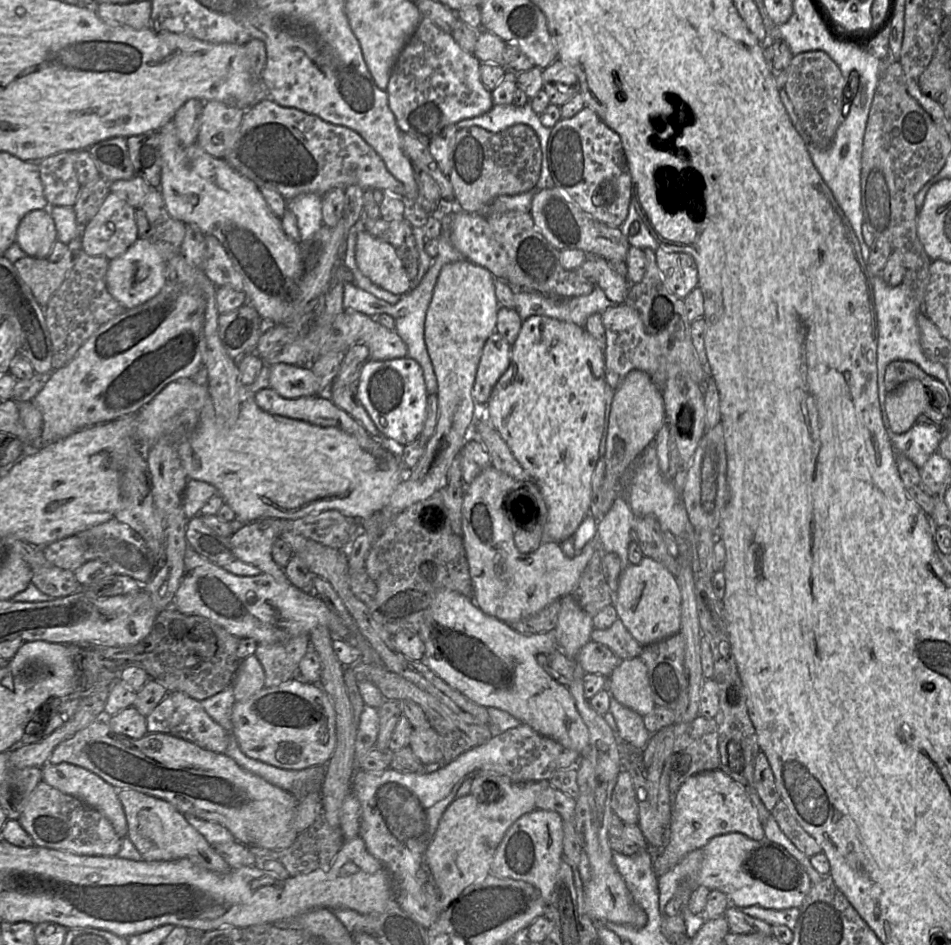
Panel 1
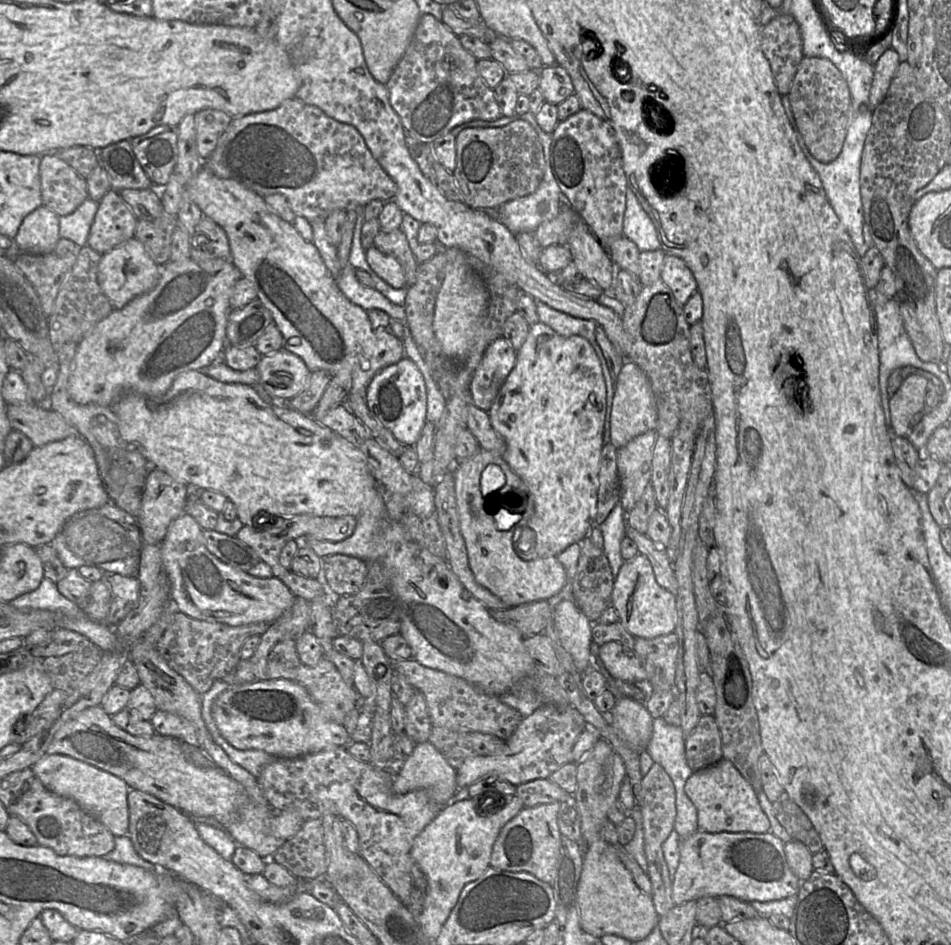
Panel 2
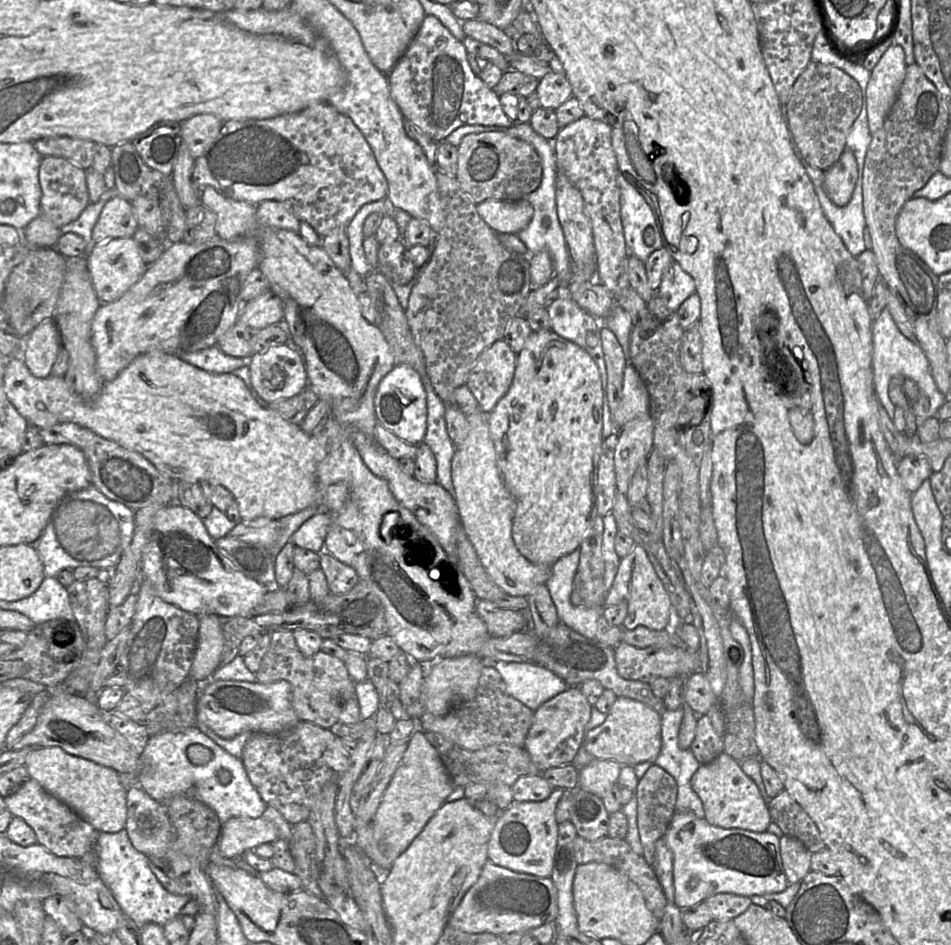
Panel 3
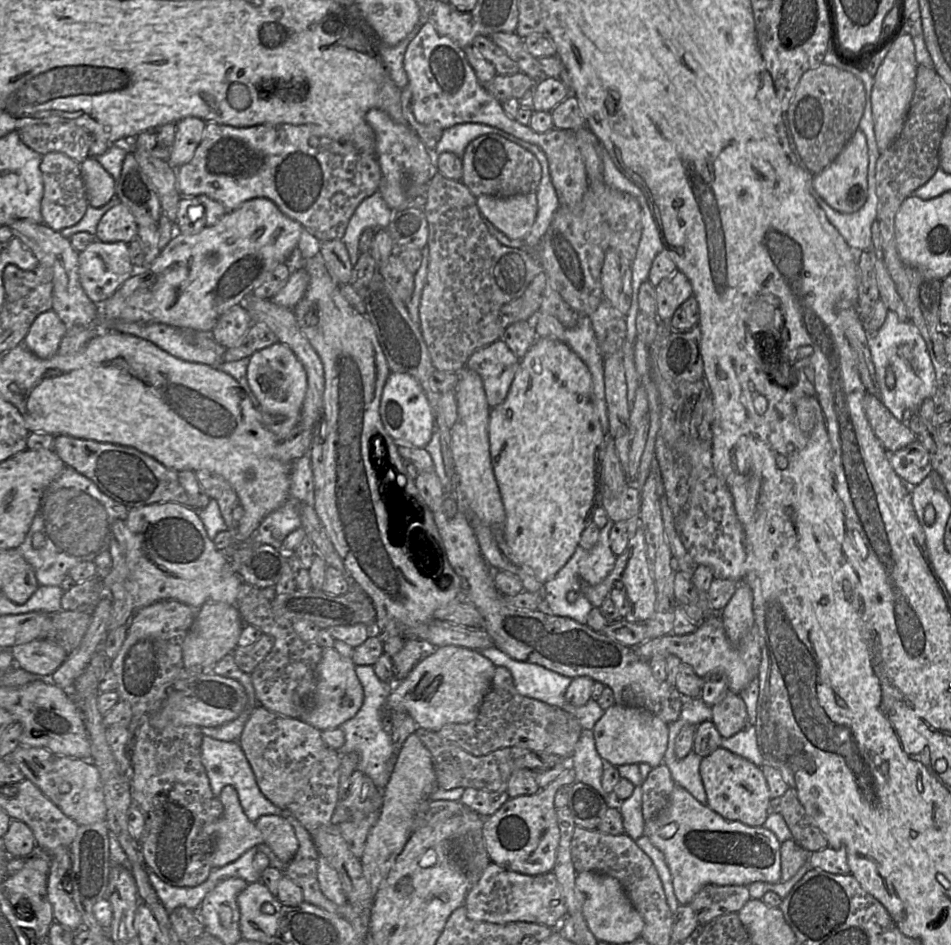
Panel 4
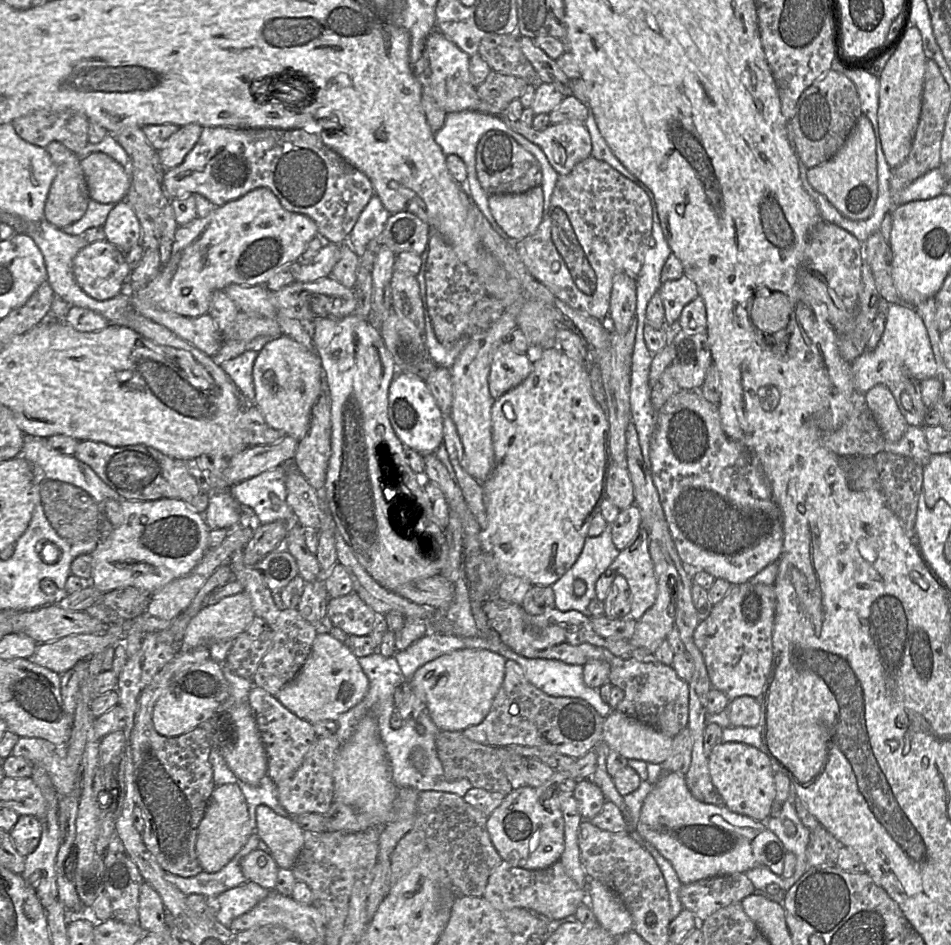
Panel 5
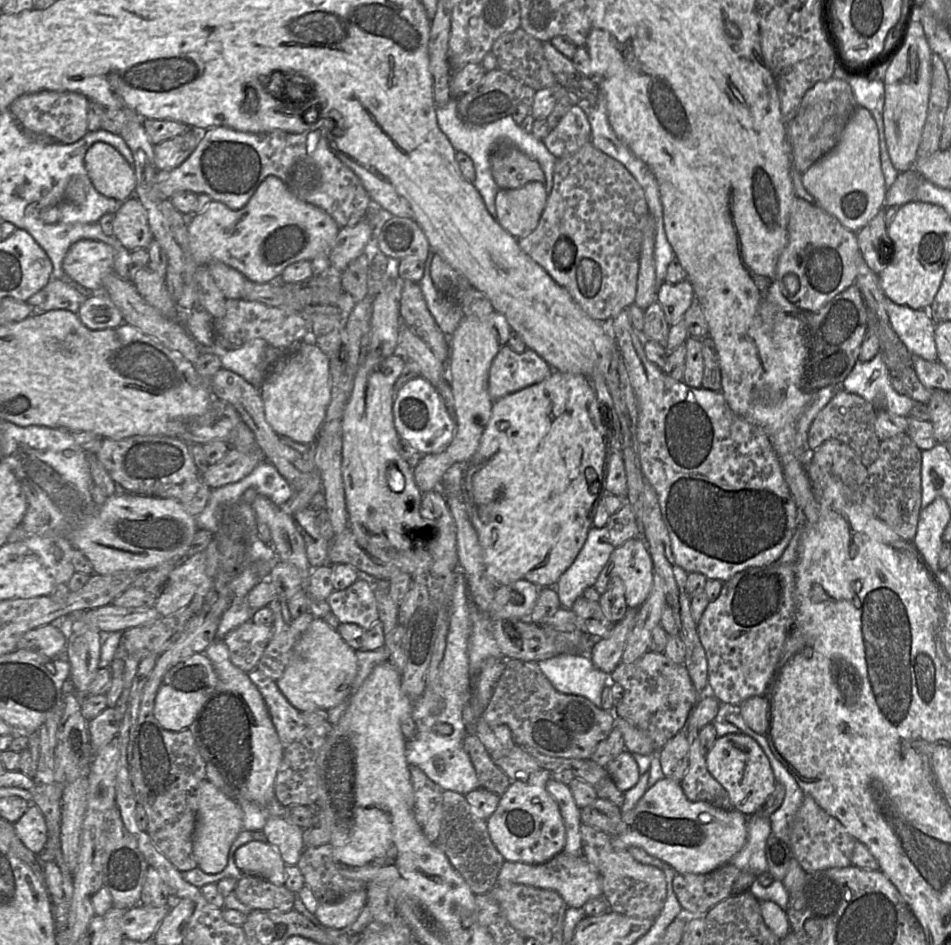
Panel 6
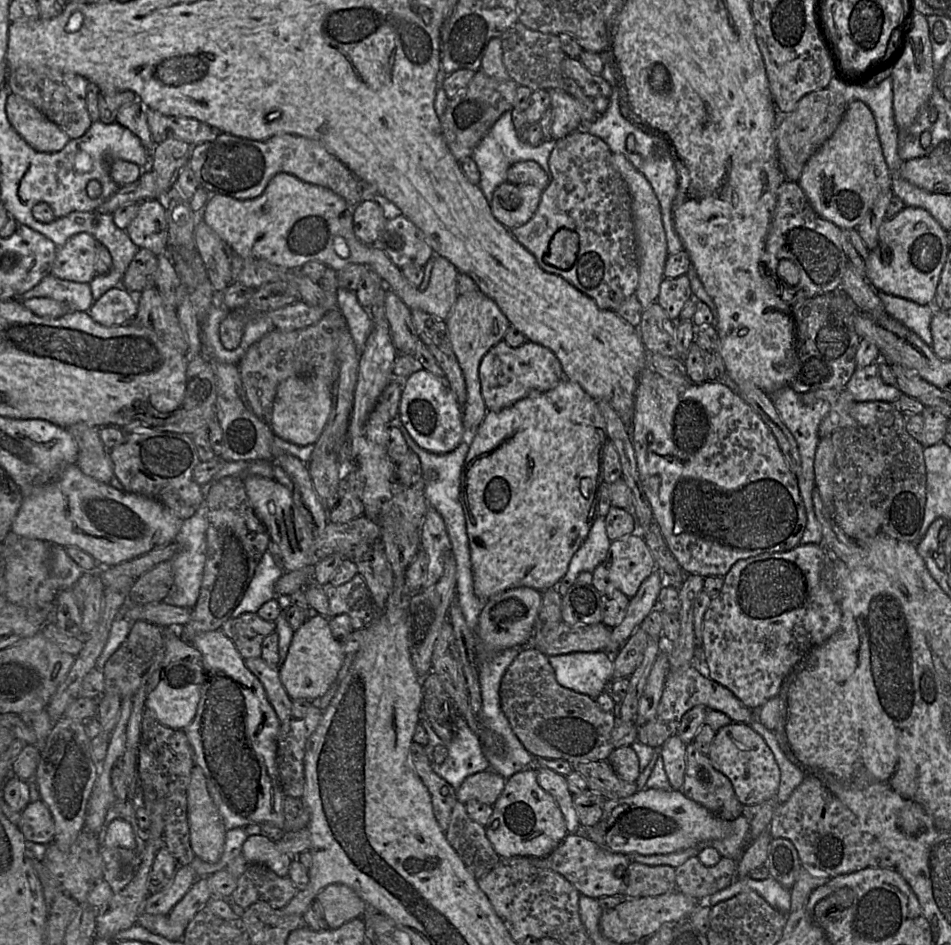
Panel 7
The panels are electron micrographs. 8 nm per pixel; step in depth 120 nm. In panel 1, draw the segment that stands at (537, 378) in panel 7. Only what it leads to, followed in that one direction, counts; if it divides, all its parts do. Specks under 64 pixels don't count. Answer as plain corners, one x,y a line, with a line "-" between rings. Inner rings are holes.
494,332
486,341
478,365
472,396
478,407
485,407
491,393
511,362
511,345

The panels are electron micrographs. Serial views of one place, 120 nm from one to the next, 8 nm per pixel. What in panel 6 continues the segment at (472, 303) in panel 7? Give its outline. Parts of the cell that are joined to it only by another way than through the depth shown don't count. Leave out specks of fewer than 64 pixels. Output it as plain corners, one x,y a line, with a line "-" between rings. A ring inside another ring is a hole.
494,311
485,319
463,317
449,338
449,355
444,366
454,400
456,430
453,440
443,451
425,455
415,467
415,484
422,493
438,489
444,473
451,465
458,462
466,465
478,450
494,402
488,391
490,367
498,351
507,345
511,330
505,316

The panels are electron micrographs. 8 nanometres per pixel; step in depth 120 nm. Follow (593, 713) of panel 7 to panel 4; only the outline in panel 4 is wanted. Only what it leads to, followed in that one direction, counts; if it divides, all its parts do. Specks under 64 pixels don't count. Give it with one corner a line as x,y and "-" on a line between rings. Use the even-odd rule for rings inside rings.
497,666
491,688
483,699
476,719
468,723
446,724
436,733
476,756
499,748
520,747
568,759
575,750
582,730
577,718
564,709
521,695
515,688
511,672
506,667

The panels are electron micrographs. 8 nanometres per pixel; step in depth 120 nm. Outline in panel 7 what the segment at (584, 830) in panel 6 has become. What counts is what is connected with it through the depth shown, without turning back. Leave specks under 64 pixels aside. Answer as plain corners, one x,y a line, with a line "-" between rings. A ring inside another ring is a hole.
631,859
627,884
622,894
625,898
652,897
676,888
675,869
668,865
649,866

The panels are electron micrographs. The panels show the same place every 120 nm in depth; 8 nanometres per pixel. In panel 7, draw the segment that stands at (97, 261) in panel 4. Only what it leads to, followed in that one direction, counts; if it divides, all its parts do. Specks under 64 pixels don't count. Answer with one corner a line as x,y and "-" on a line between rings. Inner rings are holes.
75,234
57,249
50,274
63,280
89,284
97,274
97,244
98,241
91,234

